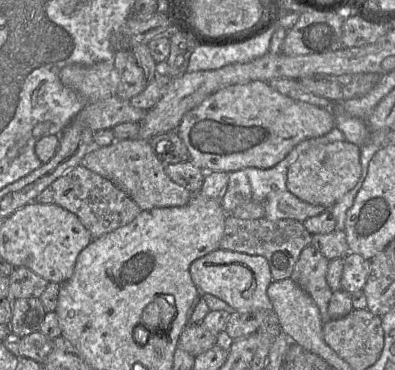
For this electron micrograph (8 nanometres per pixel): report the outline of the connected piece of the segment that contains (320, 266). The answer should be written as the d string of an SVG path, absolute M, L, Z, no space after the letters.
M309 244L302 250L290 277L312 297L319 308L322 323L330 319L328 305L333 293L327 283L329 261Z

